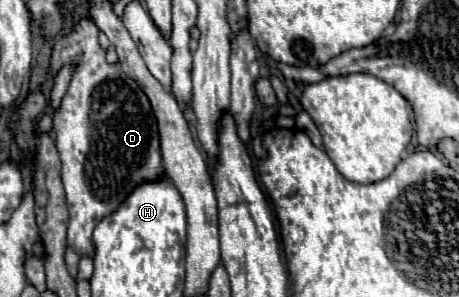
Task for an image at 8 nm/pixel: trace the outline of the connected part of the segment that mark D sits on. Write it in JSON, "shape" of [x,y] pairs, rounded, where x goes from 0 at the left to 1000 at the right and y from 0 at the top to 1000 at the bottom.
{"shape":[[[183,64],[161,98],[122,131],[113,185],[109,185],[109,253],[122,253],[135,219],[166,212],[166,246],[153,273],[153,293],[135,333],[126,387],[118,394],[118,448],[122,448],[122,495],[135,542],[135,616],[144,643],[153,751],[148,751],[148,832],[166,845],[170,865],[205,865],[205,818],[200,778],[205,764],[235,724],[244,724],[275,663],[309,616],[344,609],[362,596],[349,481],[344,481],[344,428],[340,394],[331,380],[327,340],[279,253],[270,253],[261,212],[240,219],[231,205],[231,178],[214,145],[214,91]]]}

